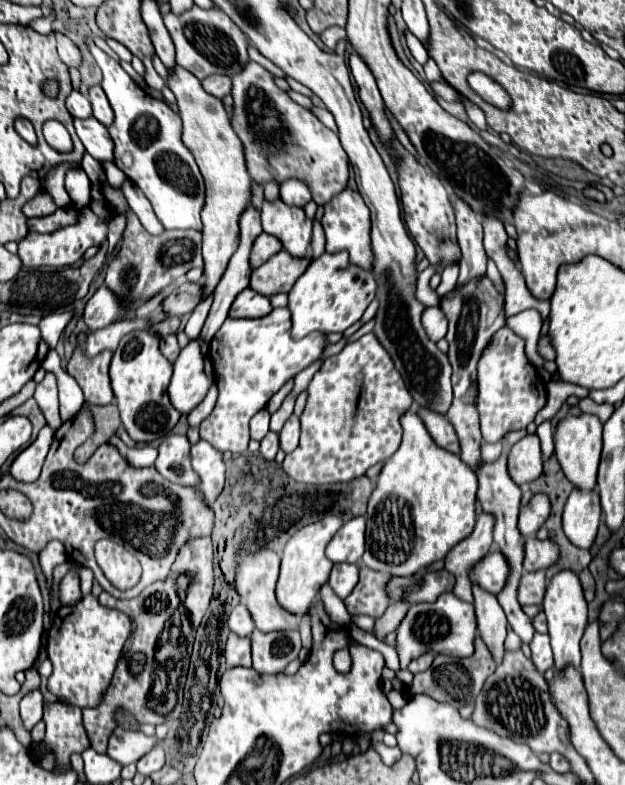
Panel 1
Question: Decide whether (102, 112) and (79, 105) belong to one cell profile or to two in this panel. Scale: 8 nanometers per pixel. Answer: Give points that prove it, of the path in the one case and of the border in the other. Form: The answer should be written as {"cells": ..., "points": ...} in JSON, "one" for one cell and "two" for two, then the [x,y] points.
{"cells":"two","points":[[88,95],[89,102],[91,102],[92,106],[92,117]]}

